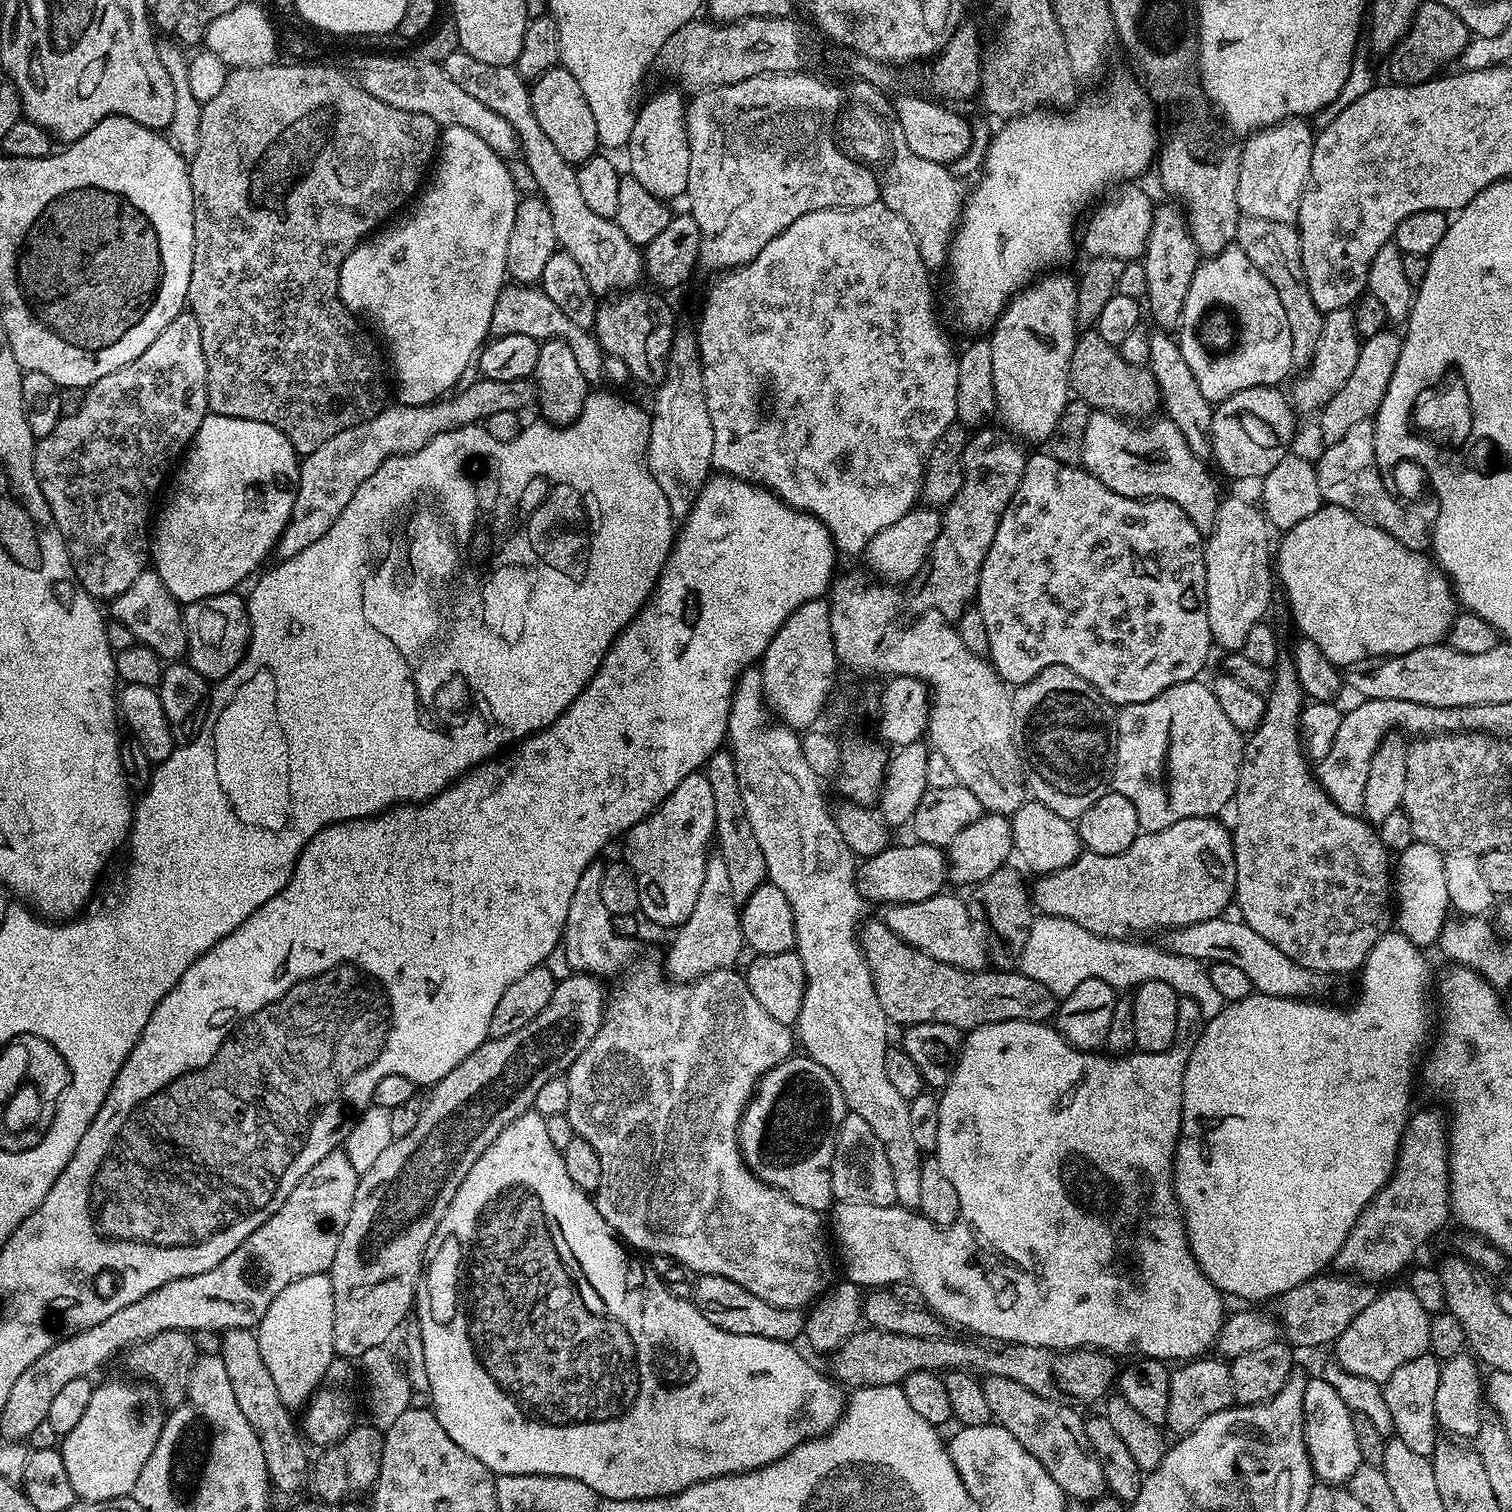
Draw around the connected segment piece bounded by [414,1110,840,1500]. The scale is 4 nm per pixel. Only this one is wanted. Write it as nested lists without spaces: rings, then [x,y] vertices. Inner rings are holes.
[[[534,1110],[526,1111],[518,1118],[514,1118],[514,1122],[510,1122],[510,1126],[506,1126],[506,1130],[502,1130],[502,1134],[498,1134],[498,1138],[490,1142],[490,1146],[486,1146],[478,1162],[474,1162],[466,1178],[462,1178],[462,1186],[458,1186],[458,1194],[454,1194],[442,1222],[436,1228],[434,1247],[427,1257],[422,1286],[417,1287],[414,1301],[414,1317],[416,1316],[417,1322],[420,1323],[418,1348],[424,1355],[429,1378],[427,1395],[432,1398],[430,1407],[436,1413],[438,1422],[442,1422],[442,1430],[446,1430],[446,1434],[450,1434],[450,1438],[454,1438],[454,1442],[458,1442],[458,1446],[466,1450],[466,1454],[474,1454],[474,1458],[478,1458],[478,1462],[482,1462],[482,1466],[486,1466],[496,1476],[561,1476],[586,1482],[590,1490],[594,1490],[605,1500],[653,1500],[659,1496],[670,1496],[674,1492],[681,1492],[688,1488],[688,1485],[710,1480],[713,1476],[737,1476],[745,1470],[764,1468],[771,1461],[780,1460],[786,1452],[794,1450],[800,1444],[805,1444],[808,1439],[824,1435],[827,1429],[840,1421],[840,1417],[836,1415],[836,1386],[831,1379],[824,1380],[823,1374],[816,1372],[815,1366],[808,1364],[806,1357],[800,1356],[796,1346],[786,1346],[785,1341],[782,1340],[753,1340],[745,1338],[742,1334],[720,1332],[718,1326],[714,1326],[708,1319],[698,1315],[687,1299],[674,1298],[672,1293],[665,1289],[664,1283],[651,1266],[640,1268],[639,1262],[631,1260],[628,1255],[630,1255],[629,1249],[613,1232],[606,1218],[602,1218],[602,1214],[596,1209],[595,1199],[578,1186],[574,1186],[570,1174],[566,1174],[563,1151],[556,1149],[554,1143],[550,1142],[546,1132],[545,1117],[539,1116]]]

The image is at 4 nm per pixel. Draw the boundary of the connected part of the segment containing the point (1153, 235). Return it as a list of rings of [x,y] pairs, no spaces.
[[[1157,203],[1152,214],[1152,229],[1146,242],[1142,263],[1146,270],[1146,312],[1152,315],[1155,327],[1160,330],[1172,330],[1182,318],[1182,302],[1194,282],[1196,267],[1202,262],[1194,238],[1188,229],[1188,218],[1179,203]]]

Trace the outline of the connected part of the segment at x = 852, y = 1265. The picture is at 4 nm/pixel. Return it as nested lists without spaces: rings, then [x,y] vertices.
[[[1180,997],[1174,1042],[1169,1051],[1136,1050],[1115,1058],[1099,1051],[1078,1050],[1073,1044],[1068,1044],[1066,1038],[1051,1023],[1039,1020],[994,1022],[971,1029],[964,1037],[964,1048],[956,1062],[956,1071],[939,1093],[936,1148],[948,1148],[948,1164],[956,1164],[954,1190],[958,1190],[959,1220],[947,1226],[937,1226],[916,1210],[899,1206],[866,1206],[862,1202],[836,1200],[830,1209],[830,1232],[834,1237],[835,1247],[836,1244],[840,1247],[840,1256],[844,1259],[843,1275],[864,1290],[880,1290],[893,1284],[909,1284],[923,1289],[924,1280],[932,1280],[935,1276],[952,1276],[953,1322],[977,1332],[980,1335],[977,1337],[988,1342],[1046,1346],[1053,1350],[1094,1348],[1109,1354],[1140,1351],[1136,1353],[1141,1357],[1165,1362],[1187,1362],[1203,1357],[1207,1353],[1204,1351],[1211,1349],[1220,1339],[1220,1330],[1226,1319],[1225,1297],[1220,1289],[1208,1281],[1188,1245],[1188,1232],[1184,1228],[1184,1214],[1174,1190],[1172,1169],[1176,1162],[1176,1143],[1180,1137],[1182,1122],[1184,1068],[1189,1065],[1192,1048],[1197,1045],[1198,1038],[1204,1032],[1205,1023],[1198,1002]]]

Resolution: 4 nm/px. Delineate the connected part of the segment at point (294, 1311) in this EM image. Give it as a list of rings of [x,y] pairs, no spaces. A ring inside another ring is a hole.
[[[328,1272],[292,1280],[260,1319],[254,1329],[262,1362],[274,1378],[278,1398],[289,1410],[300,1410],[324,1383],[324,1376],[336,1356],[334,1350],[334,1286]]]

